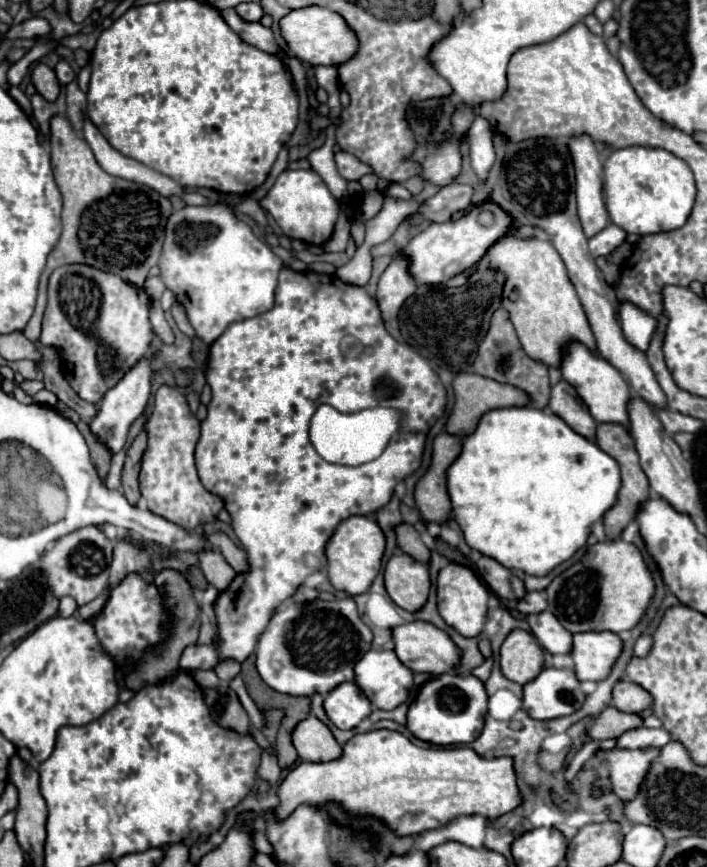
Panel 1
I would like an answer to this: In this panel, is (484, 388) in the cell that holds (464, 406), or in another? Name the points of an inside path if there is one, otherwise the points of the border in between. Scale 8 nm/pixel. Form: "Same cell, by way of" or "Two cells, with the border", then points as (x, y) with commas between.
Same cell, by way of (477, 399)

